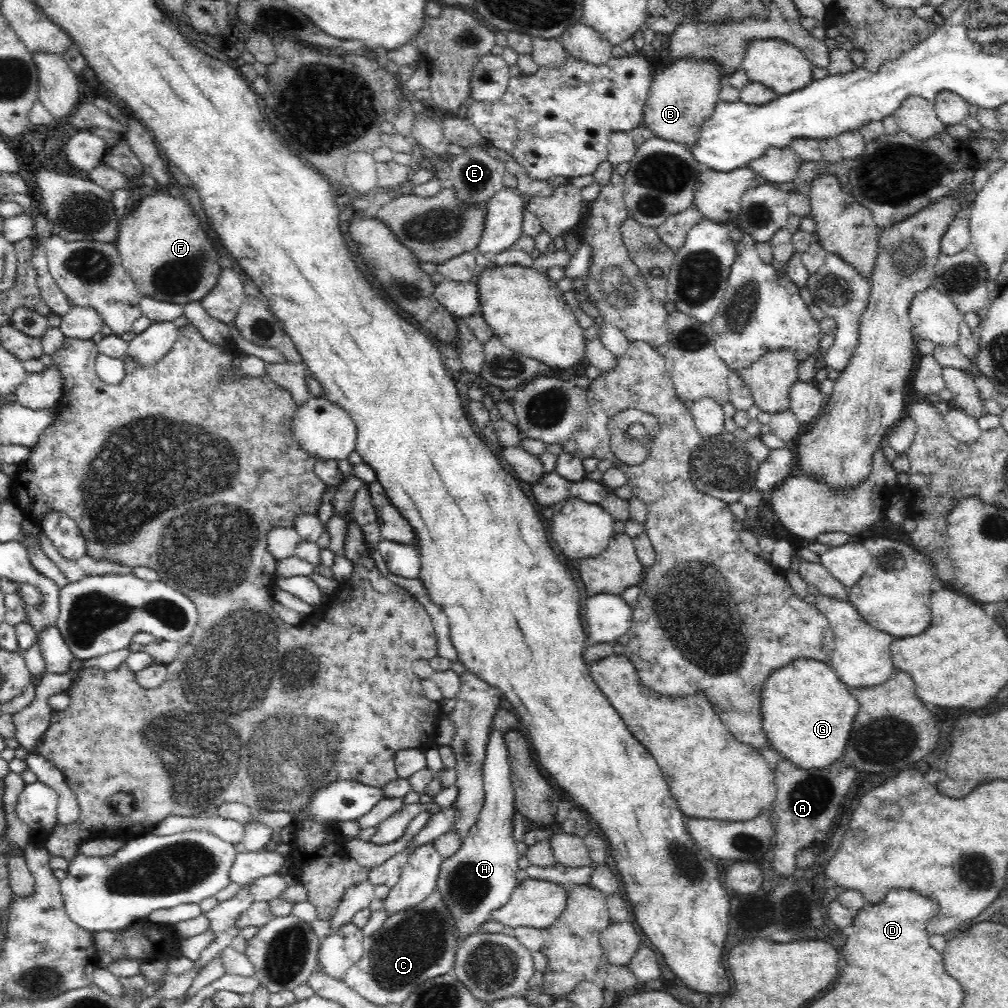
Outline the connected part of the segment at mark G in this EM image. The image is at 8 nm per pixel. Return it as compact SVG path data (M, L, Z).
M798 660L792 662L792 666L788 665L784 670L776 670L776 674L772 674L768 686L764 686L760 713L767 740L774 750L780 752L784 760L792 762L798 769L826 770L844 754L844 746L852 732L858 709L857 698L852 696L851 689L838 680L829 664L817 660Z

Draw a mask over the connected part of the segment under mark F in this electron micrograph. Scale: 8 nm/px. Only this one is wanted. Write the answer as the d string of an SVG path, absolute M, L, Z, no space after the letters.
M157 188L155 192L145 196L139 205L128 215L119 221L117 239L115 244L119 251L119 257L135 282L136 290L141 296L148 296L160 302L171 302L172 304L188 304L188 302L201 301L217 283L219 272L218 251L212 248L208 242L204 230L200 228L198 218L194 216L188 202L166 196Z

